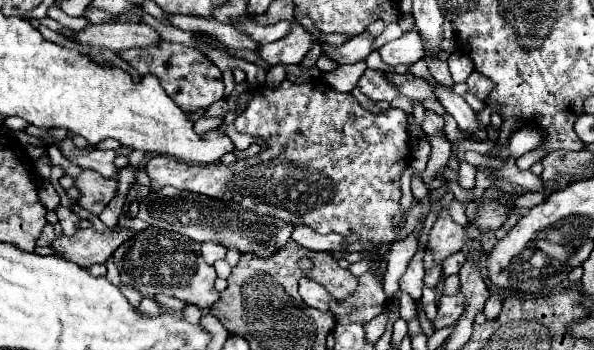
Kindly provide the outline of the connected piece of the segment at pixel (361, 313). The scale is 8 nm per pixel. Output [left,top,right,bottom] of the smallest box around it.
[327,270,387,324]

